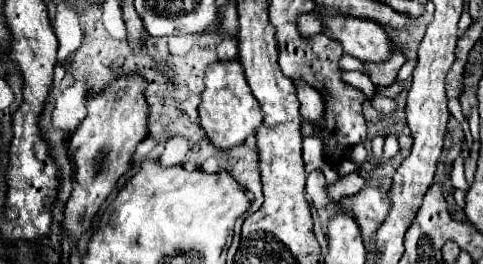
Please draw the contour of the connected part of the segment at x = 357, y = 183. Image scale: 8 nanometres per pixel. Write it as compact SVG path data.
M354 171L354 173L346 175L346 177L340 177L334 185L328 185L326 191L328 191L328 197L330 197L330 199L338 201L338 199L342 199L342 195L358 193L358 191L364 187L364 183L366 183L366 181Z

